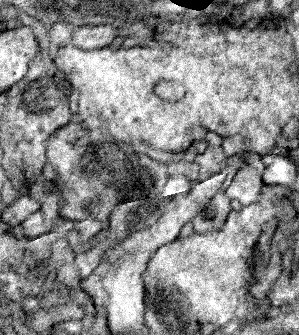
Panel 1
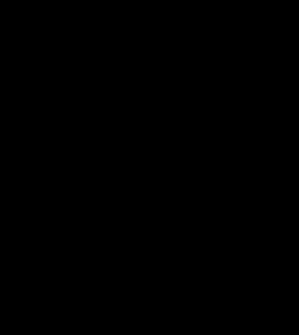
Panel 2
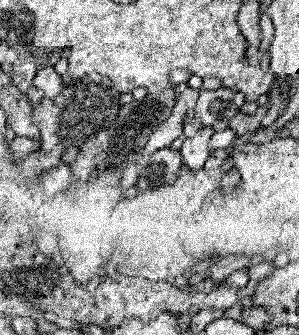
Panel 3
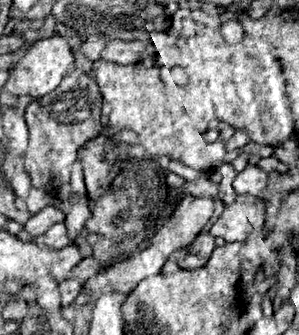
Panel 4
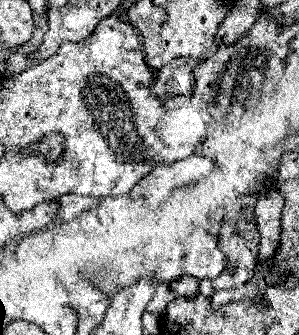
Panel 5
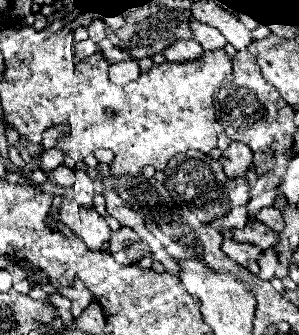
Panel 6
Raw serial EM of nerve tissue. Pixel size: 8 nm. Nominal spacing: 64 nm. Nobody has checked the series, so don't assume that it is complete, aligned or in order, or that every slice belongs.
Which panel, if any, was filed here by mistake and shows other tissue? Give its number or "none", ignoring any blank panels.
5

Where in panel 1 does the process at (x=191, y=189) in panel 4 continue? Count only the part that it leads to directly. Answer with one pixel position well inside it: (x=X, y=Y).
(x=181, y=168)

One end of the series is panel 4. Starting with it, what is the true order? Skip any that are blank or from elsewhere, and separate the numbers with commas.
4, 1, 6, 3

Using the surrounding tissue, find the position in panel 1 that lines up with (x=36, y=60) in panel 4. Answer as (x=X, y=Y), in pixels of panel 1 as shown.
(x=1, y=51)

